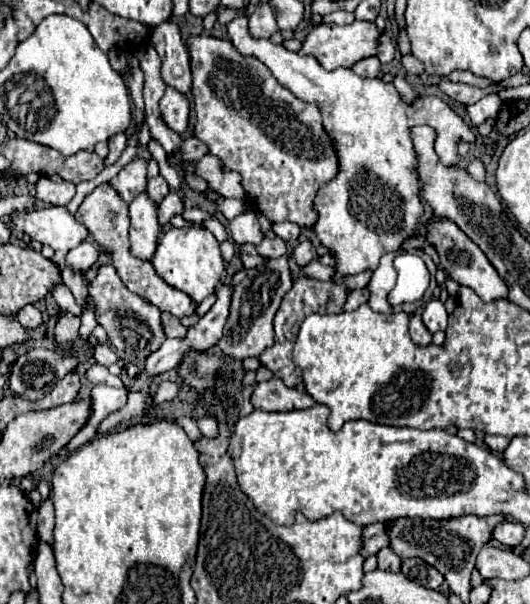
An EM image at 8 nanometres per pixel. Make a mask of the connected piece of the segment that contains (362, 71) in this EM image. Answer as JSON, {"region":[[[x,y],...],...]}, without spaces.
{"region":[[[371,56],[371,58],[363,58],[359,60],[355,66],[353,66],[353,72],[363,76],[363,78],[377,78],[379,76],[379,70],[381,70],[381,62],[377,56]]]}

